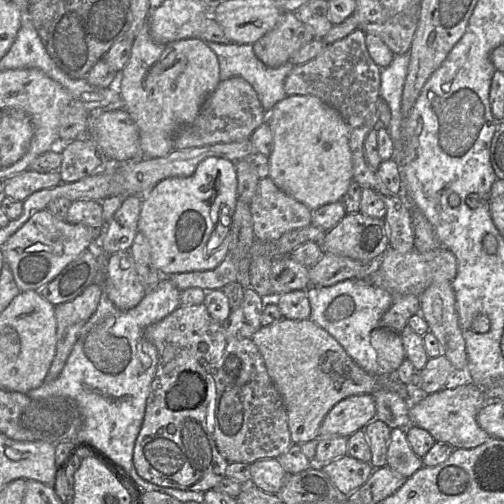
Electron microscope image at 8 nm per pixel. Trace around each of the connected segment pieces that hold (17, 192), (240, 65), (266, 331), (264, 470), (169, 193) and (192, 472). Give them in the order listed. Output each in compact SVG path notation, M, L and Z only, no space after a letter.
M28 169L3 180L6 196L21 202L36 191L53 188L61 183L59 170L41 173Z
M205 42L218 57L220 80L227 80L234 76L245 79L256 91L261 105L266 112L269 112L279 101L287 96L285 92L285 80L295 67L291 61L288 61L279 67L271 68L257 58L252 44Z
M282 318L262 326L251 339L258 347L268 375L283 400L292 444L301 445L320 439L323 419L334 405L347 397L373 395L387 390L401 395L411 404L420 396L412 394L411 388L403 384L396 373L372 375L364 371L326 330L310 319Z
M266 458L250 464L251 483L262 491L277 494L282 488L287 473L276 458Z
M207 157L191 176L163 179L141 197L138 231L146 238L152 261L163 276L213 270L225 259L238 200L235 162Z
M202 304L180 305L164 319L149 325L144 337L158 351L156 374L149 392L145 415L137 436L133 463L144 480L158 486L184 491L207 492L226 477L228 461L219 453L213 437L216 387L216 363L223 356L228 343L221 323L216 321Z

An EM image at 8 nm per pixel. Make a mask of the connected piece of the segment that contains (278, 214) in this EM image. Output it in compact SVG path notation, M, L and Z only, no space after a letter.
M269 176L259 180L249 208L255 238L260 240L277 241L285 233L307 227L312 223L312 210L281 190Z

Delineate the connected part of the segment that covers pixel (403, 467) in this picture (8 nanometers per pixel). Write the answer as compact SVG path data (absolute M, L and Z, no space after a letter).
M403 428L391 429L386 466L404 478L411 477L423 466L422 458L413 452Z

